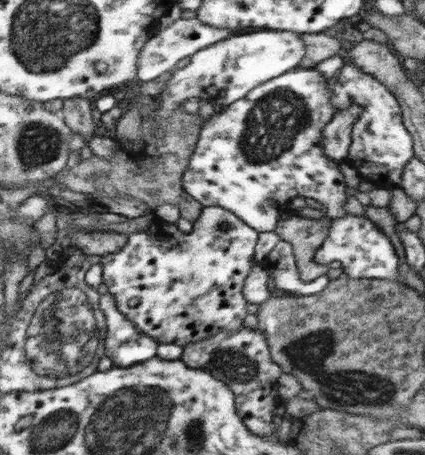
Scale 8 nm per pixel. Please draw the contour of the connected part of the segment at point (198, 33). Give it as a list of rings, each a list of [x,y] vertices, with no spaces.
[[[199,16],[194,18],[180,18],[154,36],[147,44],[141,58],[140,80],[145,82],[157,80],[159,76],[175,70],[177,63],[187,58],[187,56],[192,57],[201,50],[236,35],[239,35],[239,30],[203,24]]]

